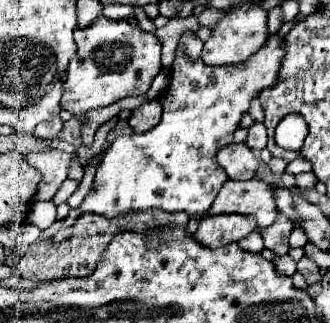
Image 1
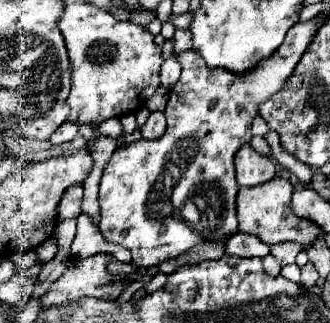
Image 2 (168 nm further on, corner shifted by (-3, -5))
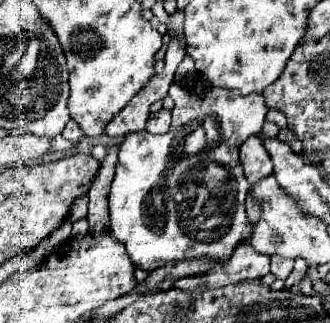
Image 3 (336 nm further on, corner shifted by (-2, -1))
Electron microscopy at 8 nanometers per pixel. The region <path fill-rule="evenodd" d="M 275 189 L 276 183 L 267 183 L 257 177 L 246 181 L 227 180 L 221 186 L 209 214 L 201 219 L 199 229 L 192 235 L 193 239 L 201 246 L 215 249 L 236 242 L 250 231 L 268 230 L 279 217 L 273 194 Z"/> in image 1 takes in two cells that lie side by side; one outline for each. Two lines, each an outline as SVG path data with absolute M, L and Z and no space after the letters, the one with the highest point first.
M254 178L246 181L227 180L217 194L209 214L252 216L256 230L268 230L279 217L273 191L276 183Z
M207 214L201 219L199 229L193 233L193 239L201 246L215 249L234 243L256 230L252 216L236 214Z

